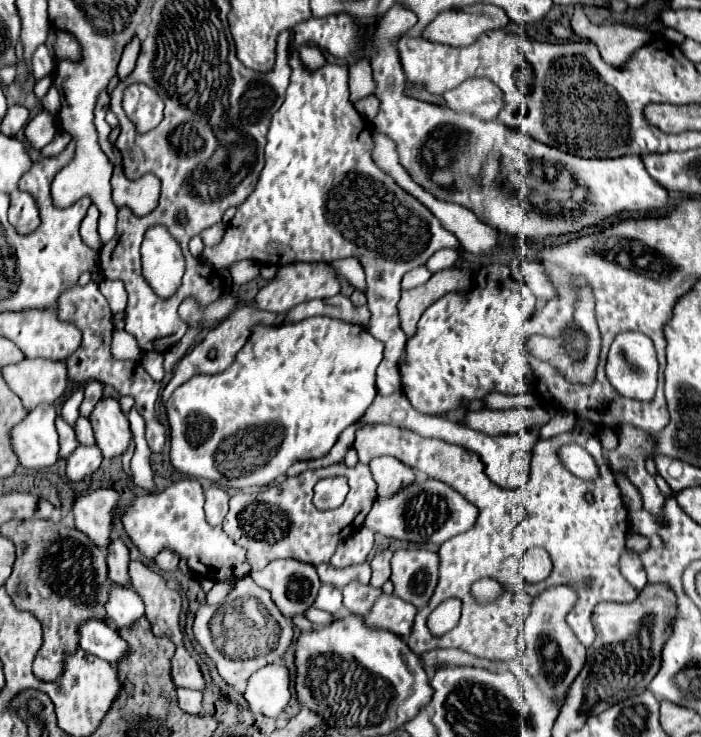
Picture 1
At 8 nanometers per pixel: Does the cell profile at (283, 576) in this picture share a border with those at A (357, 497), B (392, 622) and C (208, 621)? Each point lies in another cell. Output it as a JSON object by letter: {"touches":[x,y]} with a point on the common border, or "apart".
{"A":{"touches":[284,558]},"B":"apart","C":{"touches":[270,597]}}

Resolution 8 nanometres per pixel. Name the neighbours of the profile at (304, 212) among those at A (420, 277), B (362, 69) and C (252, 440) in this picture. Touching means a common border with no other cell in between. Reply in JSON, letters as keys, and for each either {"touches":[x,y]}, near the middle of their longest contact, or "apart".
{"A":{"touches":[415,267]},"B":{"touches":[348,85]},"C":{"touches":[382,358]}}

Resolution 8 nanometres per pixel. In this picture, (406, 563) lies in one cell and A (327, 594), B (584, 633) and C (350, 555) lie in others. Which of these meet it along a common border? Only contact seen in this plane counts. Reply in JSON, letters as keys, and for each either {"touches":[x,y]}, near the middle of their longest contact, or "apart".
{"A":"apart","B":{"touches":[439,569]},"C":"apart"}

